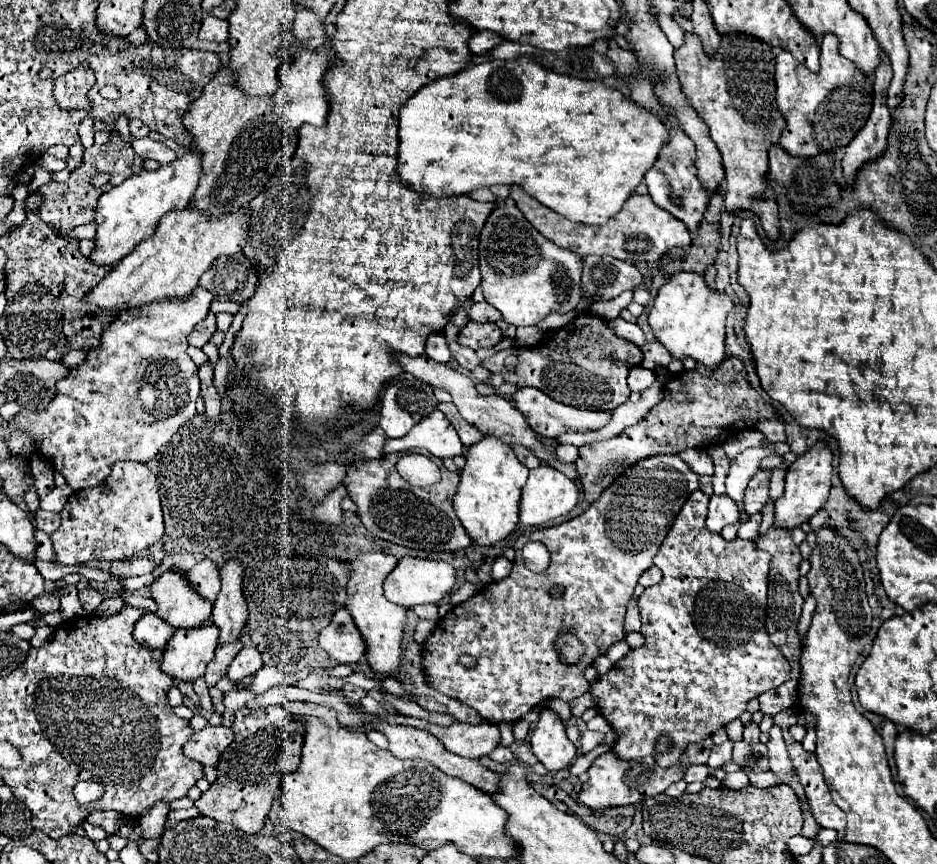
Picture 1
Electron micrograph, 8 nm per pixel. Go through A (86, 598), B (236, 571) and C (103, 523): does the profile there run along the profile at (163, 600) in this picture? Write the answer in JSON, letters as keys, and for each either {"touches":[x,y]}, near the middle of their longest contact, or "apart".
{"A":"apart","B":{"touches":[211,611]},"C":"apart"}

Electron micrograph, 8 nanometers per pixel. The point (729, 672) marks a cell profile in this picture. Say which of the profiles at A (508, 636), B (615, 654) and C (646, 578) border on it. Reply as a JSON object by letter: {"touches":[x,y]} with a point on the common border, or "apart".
{"A":{"touches":[671,525]},"B":{"touches":[622,658]},"C":{"touches":[660,578]}}

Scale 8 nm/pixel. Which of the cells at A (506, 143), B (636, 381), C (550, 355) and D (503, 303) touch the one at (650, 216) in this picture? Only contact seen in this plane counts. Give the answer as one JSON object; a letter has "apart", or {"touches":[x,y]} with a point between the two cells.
{"A":{"touches":[564,216]},"B":"apart","C":"apart","D":{"touches":[544,235]}}

